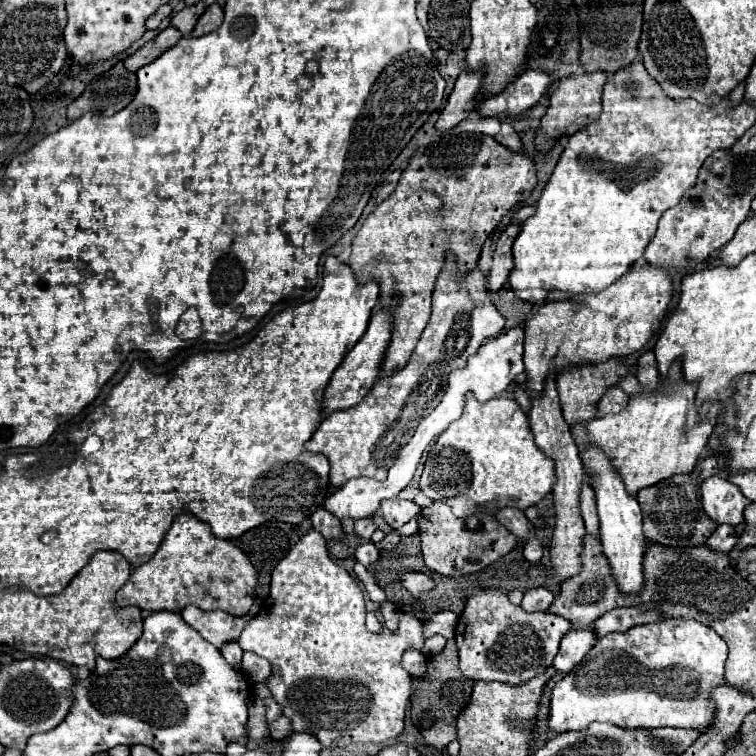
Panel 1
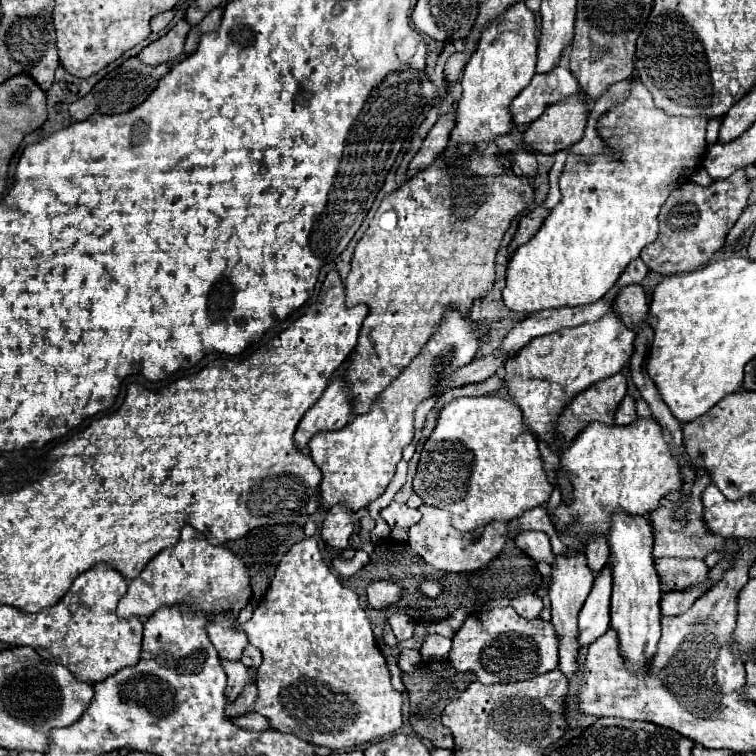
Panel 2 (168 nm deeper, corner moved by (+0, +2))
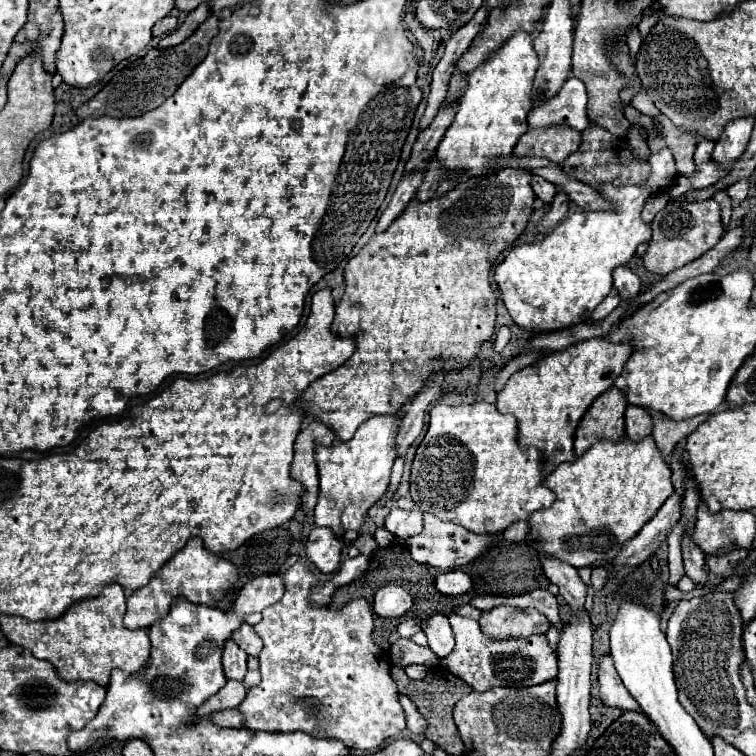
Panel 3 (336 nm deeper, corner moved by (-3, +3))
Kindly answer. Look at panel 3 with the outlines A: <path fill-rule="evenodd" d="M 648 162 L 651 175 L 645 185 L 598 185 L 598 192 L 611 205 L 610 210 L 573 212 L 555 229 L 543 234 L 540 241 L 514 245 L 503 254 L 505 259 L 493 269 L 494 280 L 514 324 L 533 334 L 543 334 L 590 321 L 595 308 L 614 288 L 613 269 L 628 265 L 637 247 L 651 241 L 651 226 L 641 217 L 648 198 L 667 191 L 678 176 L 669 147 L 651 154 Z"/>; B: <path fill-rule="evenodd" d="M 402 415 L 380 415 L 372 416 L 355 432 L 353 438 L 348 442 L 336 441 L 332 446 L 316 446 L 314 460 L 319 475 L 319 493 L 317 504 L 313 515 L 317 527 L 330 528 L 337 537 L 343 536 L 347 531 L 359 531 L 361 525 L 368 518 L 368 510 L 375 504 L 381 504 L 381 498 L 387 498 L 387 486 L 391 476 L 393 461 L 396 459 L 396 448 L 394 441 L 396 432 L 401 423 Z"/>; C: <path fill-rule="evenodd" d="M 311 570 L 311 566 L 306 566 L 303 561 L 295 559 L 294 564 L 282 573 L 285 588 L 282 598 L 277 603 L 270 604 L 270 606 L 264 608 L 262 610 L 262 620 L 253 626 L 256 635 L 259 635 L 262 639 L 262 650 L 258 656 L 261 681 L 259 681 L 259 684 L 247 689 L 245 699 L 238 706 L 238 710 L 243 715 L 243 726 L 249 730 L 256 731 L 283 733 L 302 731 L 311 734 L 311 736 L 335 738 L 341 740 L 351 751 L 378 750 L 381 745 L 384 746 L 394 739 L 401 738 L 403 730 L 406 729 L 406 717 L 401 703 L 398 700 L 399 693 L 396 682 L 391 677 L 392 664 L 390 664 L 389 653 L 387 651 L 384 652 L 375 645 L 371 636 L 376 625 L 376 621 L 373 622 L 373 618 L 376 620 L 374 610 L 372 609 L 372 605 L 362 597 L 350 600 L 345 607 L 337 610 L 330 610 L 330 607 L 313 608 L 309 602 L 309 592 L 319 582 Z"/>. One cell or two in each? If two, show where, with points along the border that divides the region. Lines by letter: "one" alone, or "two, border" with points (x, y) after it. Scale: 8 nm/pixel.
A: one
B: one
C: one

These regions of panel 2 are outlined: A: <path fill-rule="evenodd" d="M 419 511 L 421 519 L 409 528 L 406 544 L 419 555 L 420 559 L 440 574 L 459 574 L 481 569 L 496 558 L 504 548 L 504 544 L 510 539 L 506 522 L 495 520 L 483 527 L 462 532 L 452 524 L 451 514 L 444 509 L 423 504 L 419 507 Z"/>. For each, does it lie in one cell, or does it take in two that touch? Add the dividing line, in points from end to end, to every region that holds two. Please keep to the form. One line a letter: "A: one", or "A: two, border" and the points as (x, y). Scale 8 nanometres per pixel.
A: one

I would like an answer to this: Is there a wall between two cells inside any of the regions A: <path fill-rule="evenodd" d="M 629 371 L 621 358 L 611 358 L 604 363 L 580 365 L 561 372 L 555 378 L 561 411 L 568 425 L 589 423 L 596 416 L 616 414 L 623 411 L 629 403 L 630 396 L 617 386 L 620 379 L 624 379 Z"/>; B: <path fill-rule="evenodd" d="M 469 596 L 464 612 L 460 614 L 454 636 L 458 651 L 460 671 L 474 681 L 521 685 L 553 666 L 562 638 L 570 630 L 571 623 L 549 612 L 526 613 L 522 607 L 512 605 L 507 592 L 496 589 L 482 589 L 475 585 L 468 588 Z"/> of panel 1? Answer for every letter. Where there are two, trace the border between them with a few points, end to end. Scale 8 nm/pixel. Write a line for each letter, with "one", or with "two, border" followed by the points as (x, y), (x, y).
A: two, border (616, 385), (610, 386), (598, 400), (597, 415)
B: one

